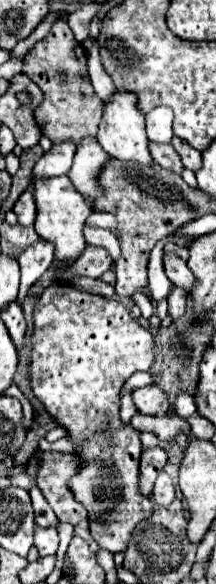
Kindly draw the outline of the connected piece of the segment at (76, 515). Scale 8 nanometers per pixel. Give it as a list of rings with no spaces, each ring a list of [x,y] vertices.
[[[38,452],[38,462],[38,488],[42,490],[44,498],[58,514],[58,518],[74,526],[86,520],[84,506],[74,500],[70,488],[66,486],[66,482],[80,468],[78,456],[64,452]]]

